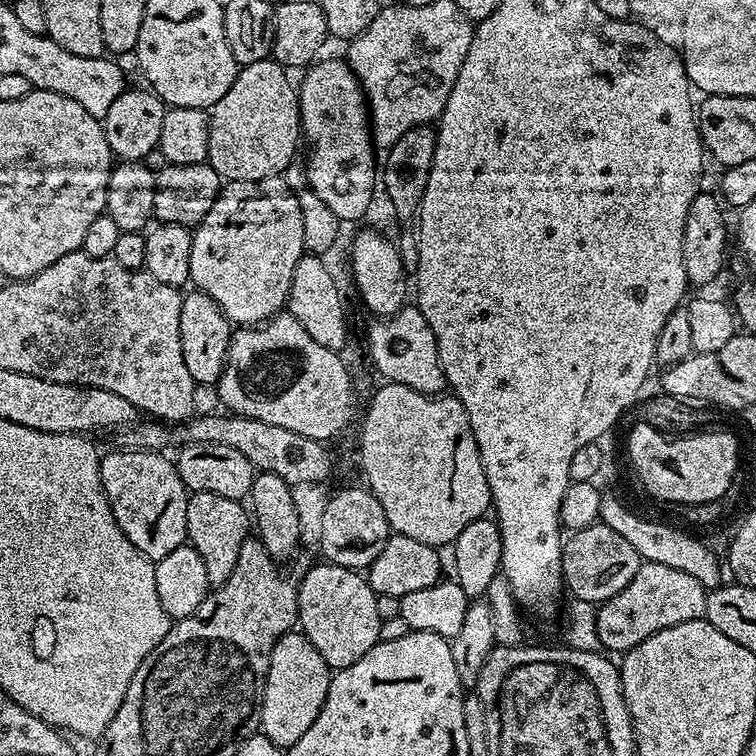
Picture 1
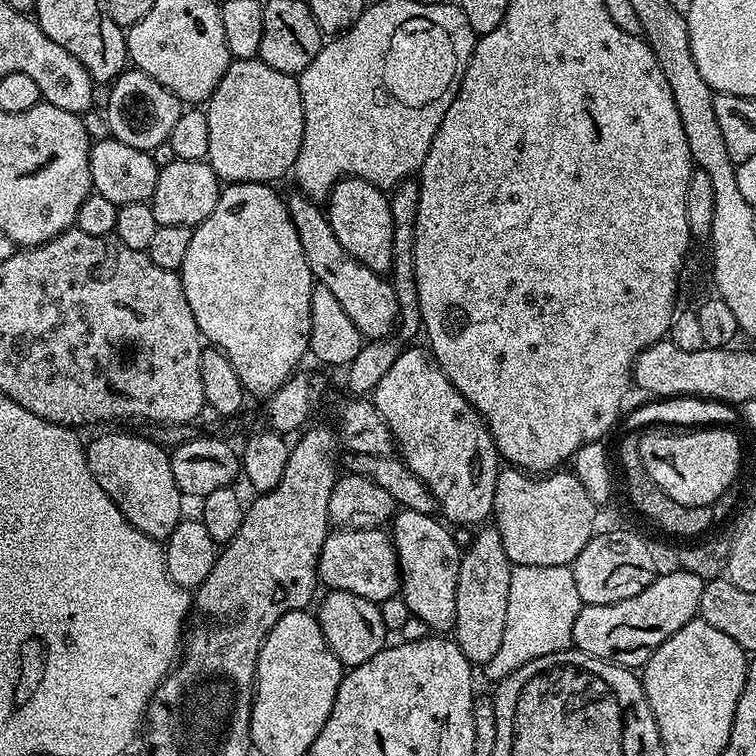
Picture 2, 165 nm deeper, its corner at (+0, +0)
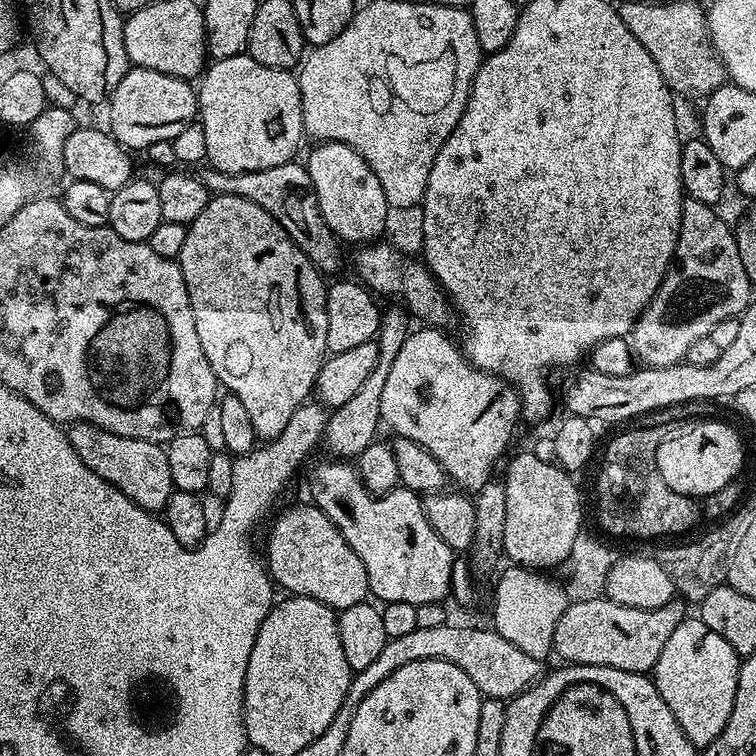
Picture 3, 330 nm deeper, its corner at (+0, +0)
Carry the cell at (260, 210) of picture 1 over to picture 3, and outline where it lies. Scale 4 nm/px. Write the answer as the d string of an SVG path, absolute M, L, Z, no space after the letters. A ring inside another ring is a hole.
M213 195L209 199L206 210L202 210L202 214L198 214L198 218L194 218L194 222L187 225L187 230L186 243L182 245L178 263L186 278L186 290L190 294L190 306L194 310L194 326L198 326L198 342L202 342L202 354L206 354L206 362L210 362L210 370L214 370L217 381L223 387L225 384L228 387L225 389L231 395L236 396L238 402L242 402L242 406L246 406L257 437L261 441L271 442L282 434L282 430L286 430L286 422L290 422L294 410L298 410L298 406L313 395L318 370L326 359L328 352L326 346L326 294L328 290L325 277L312 265L310 258L306 254L302 254L302 250L296 248L294 241L286 234L286 230L277 220L270 218L270 214L266 214L266 210L262 210L262 206L241 196Z

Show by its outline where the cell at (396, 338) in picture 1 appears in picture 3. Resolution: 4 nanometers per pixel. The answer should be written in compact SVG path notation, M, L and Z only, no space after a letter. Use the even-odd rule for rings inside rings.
M293 162L282 166L270 166L270 170L242 174L226 174L211 166L205 167L203 171L199 173L199 178L208 188L209 193L241 196L262 206L262 210L266 210L270 218L274 218L284 227L286 234L296 244L296 248L310 258L310 262L319 272L329 274L328 272L339 270L341 241L337 240L330 226L326 226L322 218L322 210L318 210L314 182L310 182L310 174L303 163Z

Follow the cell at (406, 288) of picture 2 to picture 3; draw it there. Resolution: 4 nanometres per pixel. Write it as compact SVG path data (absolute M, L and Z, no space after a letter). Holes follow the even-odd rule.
M403 307L383 309L380 318L380 329L376 332L376 345L378 346L378 364L370 370L370 378L362 382L362 386L342 406L331 409L328 413L326 430L322 437L323 447L328 447L333 457L345 462L355 461L357 456L366 450L376 439L376 431L382 428L380 411L382 410L382 390L386 387L386 374L390 374L390 366L394 366L394 357L398 350L402 350L402 342L406 342L410 331L410 316Z

